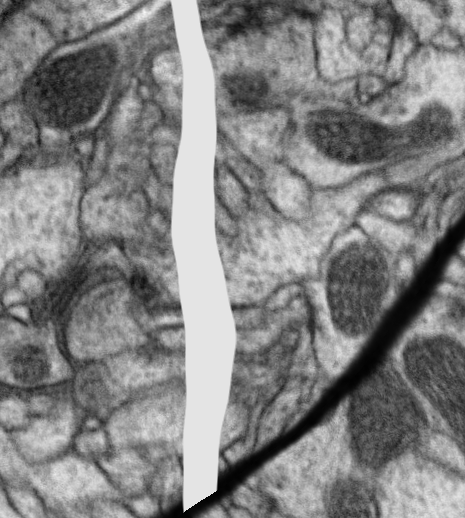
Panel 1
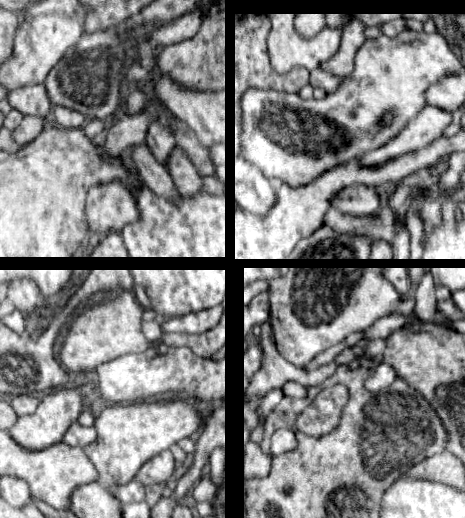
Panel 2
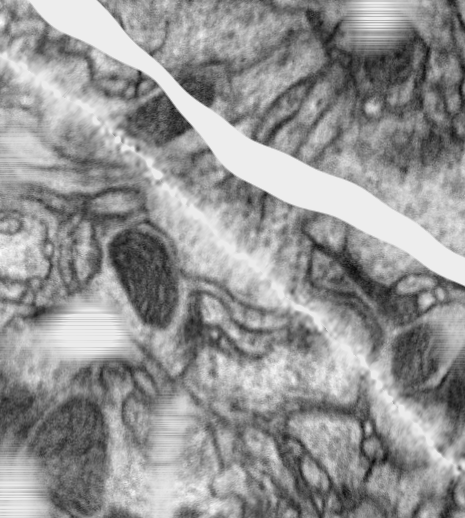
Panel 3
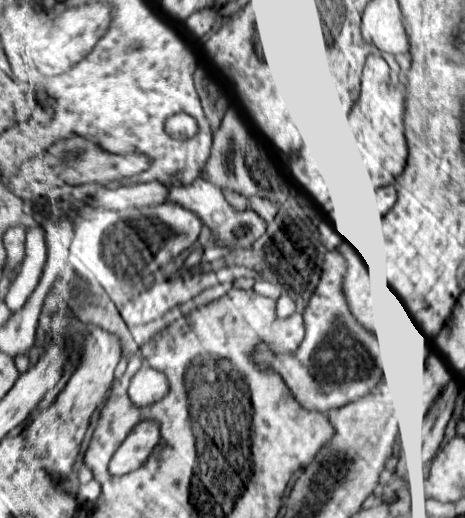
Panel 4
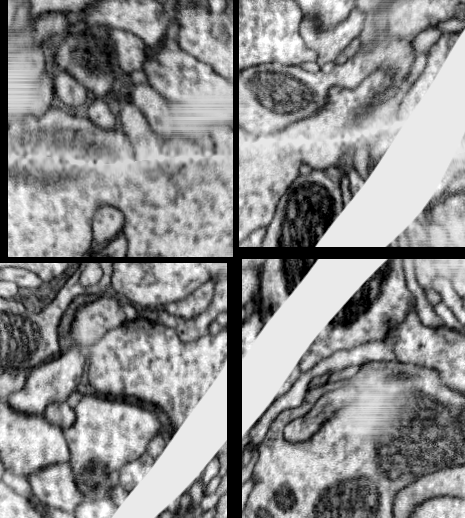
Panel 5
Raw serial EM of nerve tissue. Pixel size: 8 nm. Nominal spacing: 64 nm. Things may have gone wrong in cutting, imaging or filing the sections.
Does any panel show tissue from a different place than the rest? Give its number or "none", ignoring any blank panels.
4

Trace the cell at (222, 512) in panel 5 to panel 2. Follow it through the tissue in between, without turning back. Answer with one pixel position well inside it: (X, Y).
(256, 465)

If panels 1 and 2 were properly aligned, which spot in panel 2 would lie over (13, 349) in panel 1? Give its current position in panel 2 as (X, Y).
(4, 357)

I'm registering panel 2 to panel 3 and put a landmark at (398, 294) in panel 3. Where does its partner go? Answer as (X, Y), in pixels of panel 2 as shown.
(41, 310)

